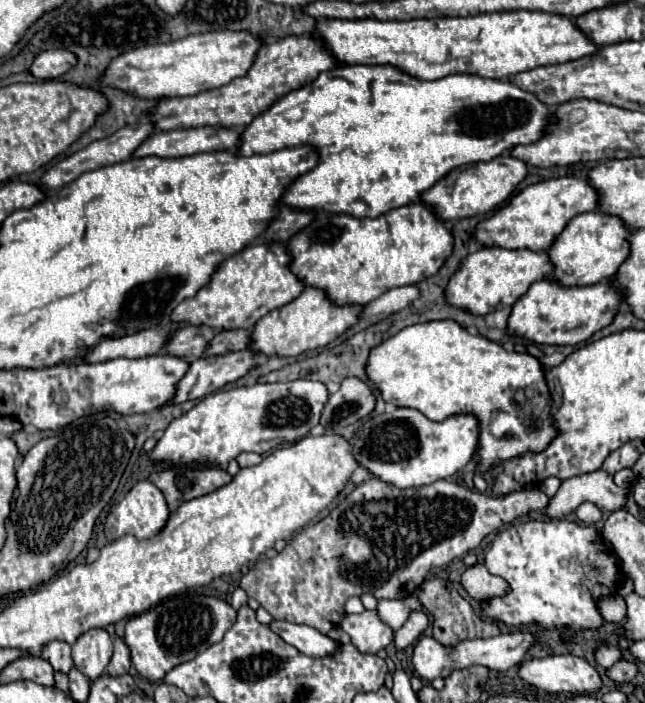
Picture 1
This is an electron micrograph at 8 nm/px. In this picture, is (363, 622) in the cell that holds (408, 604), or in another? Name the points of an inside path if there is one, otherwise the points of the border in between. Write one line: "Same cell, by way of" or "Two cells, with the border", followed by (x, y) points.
Two cells, with the border (377, 608), (380, 619), (383, 619), (384, 623), (387, 623), (395, 632)

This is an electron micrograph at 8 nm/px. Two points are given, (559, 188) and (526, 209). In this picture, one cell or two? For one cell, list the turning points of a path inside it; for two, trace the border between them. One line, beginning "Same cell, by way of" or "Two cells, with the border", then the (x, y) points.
Same cell, by way of (543, 202)

